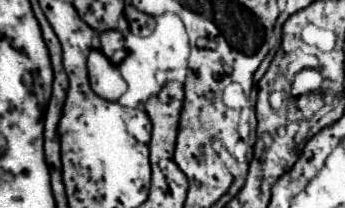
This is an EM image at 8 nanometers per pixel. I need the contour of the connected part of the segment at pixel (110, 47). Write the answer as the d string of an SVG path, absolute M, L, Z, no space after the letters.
M101 31L99 41L101 41L101 51L107 57L111 57L117 49L123 47L123 35L119 31Z

